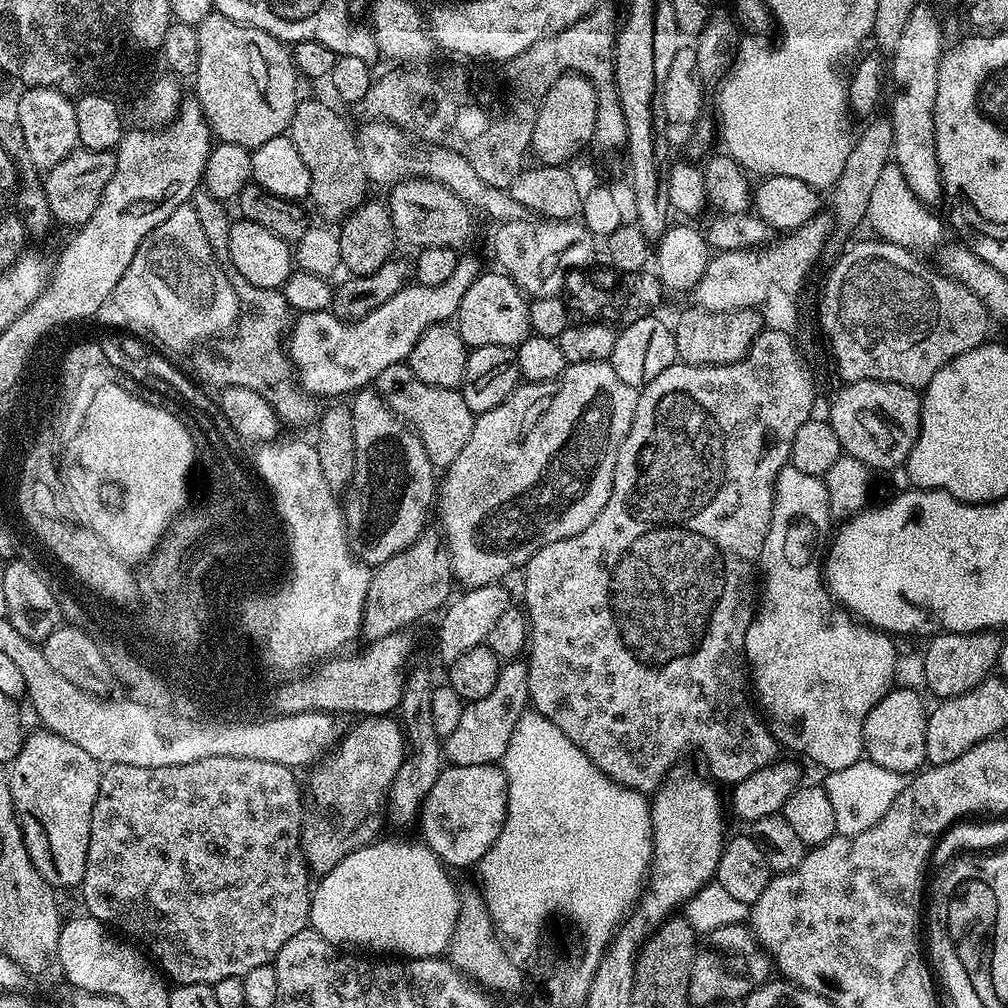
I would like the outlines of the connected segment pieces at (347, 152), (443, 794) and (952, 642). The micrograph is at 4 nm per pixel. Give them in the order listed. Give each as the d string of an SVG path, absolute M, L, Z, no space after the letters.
M312 98L297 101L288 131L295 149L302 156L311 174L310 200L328 220L347 217L364 203L370 186L368 172L361 156L359 139L347 122L330 106Z
M496 764L448 766L441 771L420 806L418 824L423 843L449 869L479 865L504 825L508 809L508 780Z
M999 631L940 632L932 638L924 652L924 680L936 698L961 696L963 692L969 692L989 679L991 672L988 671L997 667L1002 639Z

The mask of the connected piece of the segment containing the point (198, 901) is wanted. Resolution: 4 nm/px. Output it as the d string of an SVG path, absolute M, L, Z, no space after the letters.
M229 756L202 758L189 764L161 768L129 764L107 765L100 774L100 789L90 822L90 846L86 854L86 870L82 885L84 904L88 907L85 908L87 915L102 921L105 926L111 926L113 929L121 928L116 929L121 933L129 932L133 936L131 937L133 941L141 940L151 959L158 965L159 971L176 984L214 985L222 978L244 977L247 972L254 970L254 966L272 964L278 950L282 950L282 946L286 946L286 942L290 942L294 934L298 934L310 924L308 918L308 911L312 905L310 884L308 888L310 869L302 851L304 804L300 801L300 784L296 781L296 776L297 773L293 769L278 762Z

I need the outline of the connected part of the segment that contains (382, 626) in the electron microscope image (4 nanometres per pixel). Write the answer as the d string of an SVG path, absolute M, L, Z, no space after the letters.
M426 530L409 548L394 554L394 558L382 562L375 569L364 607L363 639L368 642L381 640L407 629L407 624L414 623L420 612L443 609L453 595L452 588L452 559L448 556L445 541L441 533L439 536L432 530Z

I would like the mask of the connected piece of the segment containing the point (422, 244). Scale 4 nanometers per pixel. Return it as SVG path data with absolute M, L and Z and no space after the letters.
M402 180L391 185L392 193L386 197L386 203L392 211L392 225L396 227L397 237L408 244L413 244L416 250L421 248L455 248L462 246L472 236L472 216L469 205L458 198L445 184L433 180Z

